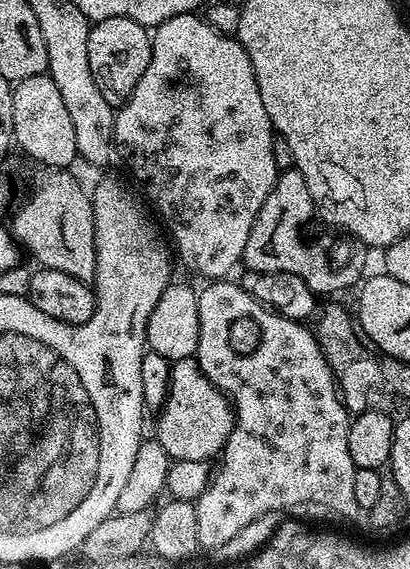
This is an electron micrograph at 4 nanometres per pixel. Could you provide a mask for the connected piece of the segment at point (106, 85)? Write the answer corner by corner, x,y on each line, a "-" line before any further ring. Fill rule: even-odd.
115,17
95,22
88,30
88,50
90,51
90,71
98,91
106,98
106,103
119,107
127,101
128,96
138,87
142,71
150,63
152,38
145,26
134,23
134,19

